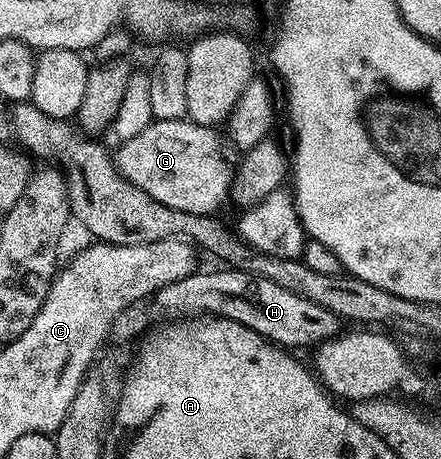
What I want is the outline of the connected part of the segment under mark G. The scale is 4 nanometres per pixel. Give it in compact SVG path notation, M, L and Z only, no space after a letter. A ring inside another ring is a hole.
M186 118L176 120L155 120L144 128L144 132L139 132L137 136L132 136L132 140L121 143L116 150L116 165L119 173L129 182L136 184L152 200L164 204L168 208L176 208L180 212L192 212L193 214L215 213L214 209L223 201L230 197L230 180L232 177L231 163L226 163L226 158L222 155L222 150L218 147L217 129L209 126L201 126L191 122Z

